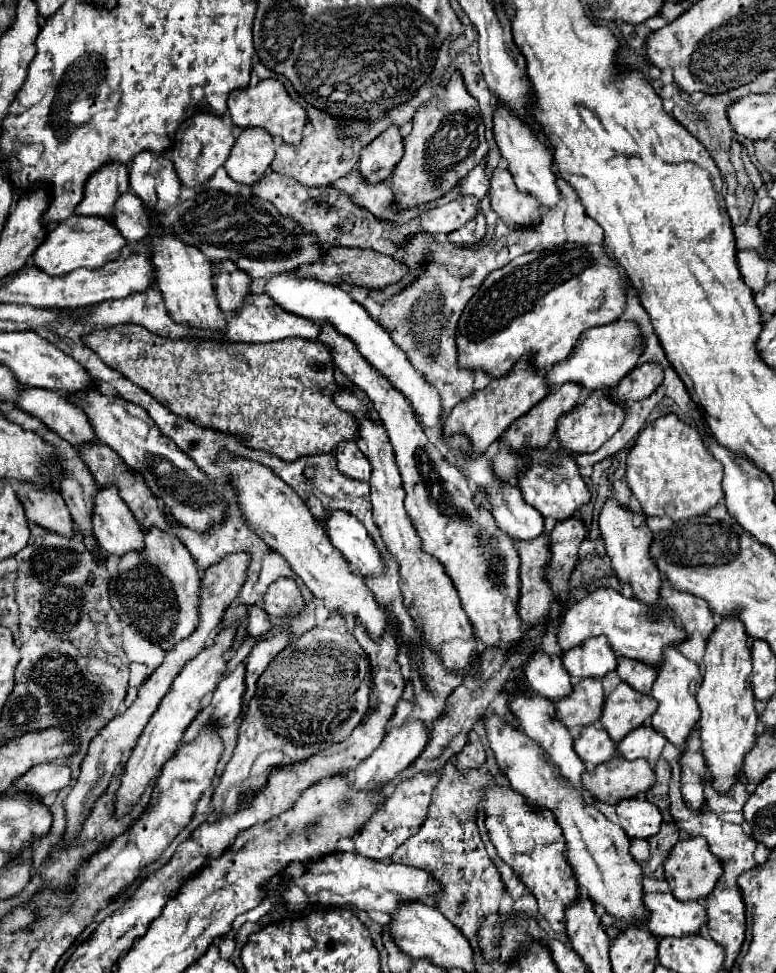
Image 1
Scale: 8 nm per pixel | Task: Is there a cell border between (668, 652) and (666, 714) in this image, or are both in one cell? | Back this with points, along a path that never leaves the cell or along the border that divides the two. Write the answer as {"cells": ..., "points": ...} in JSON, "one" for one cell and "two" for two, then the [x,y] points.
{"cells":"one","points":[[664,683]]}

